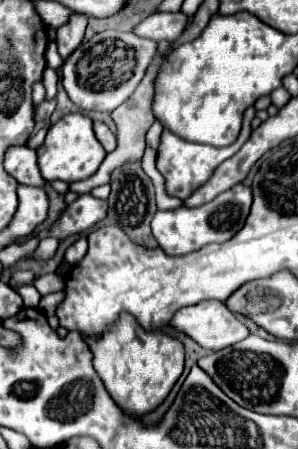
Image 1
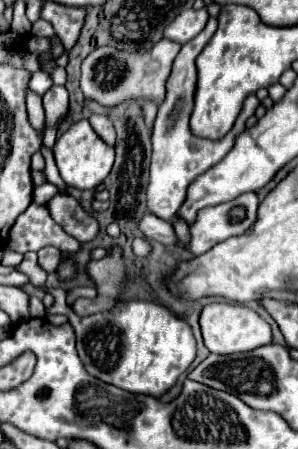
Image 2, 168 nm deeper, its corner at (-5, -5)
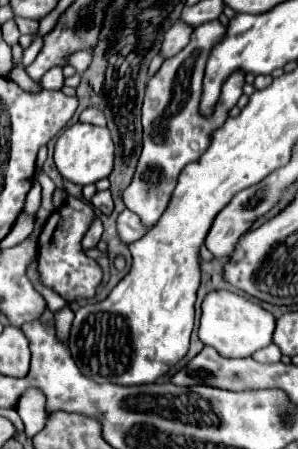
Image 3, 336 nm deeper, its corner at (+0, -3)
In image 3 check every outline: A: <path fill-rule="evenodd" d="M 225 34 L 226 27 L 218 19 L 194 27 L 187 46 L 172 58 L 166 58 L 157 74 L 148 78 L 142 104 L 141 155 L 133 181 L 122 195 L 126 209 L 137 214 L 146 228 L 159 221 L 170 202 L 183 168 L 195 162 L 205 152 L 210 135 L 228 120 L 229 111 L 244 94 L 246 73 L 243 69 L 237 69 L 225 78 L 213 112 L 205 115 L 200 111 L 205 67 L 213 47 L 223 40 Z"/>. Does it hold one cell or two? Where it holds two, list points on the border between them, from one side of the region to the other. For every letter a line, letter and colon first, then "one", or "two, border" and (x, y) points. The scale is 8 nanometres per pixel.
A: one

